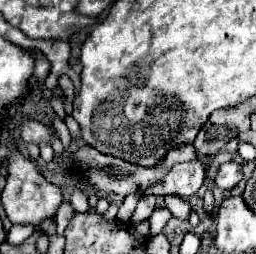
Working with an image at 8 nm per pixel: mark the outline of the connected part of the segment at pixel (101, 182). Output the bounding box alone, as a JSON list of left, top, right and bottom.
[48,143,198,203]

